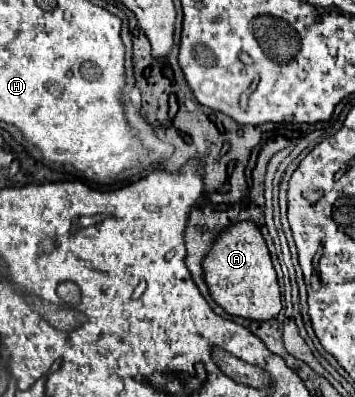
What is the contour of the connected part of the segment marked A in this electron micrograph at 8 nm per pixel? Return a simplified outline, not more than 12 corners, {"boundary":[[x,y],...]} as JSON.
{"boundary":[[254,222],[222,232],[204,260],[228,314],[282,310],[276,270]]}

